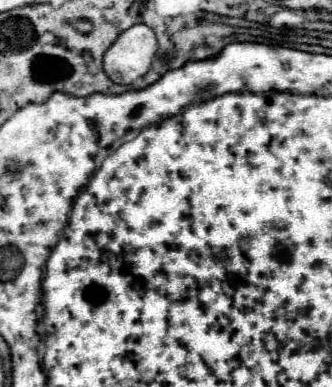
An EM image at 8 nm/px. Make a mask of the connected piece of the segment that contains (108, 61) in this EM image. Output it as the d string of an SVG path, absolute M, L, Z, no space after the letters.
M135 24L123 30L105 52L105 74L117 84L131 84L147 74L155 52L155 32L145 24Z

